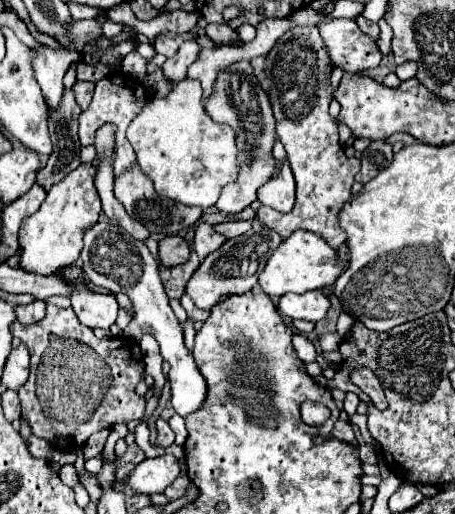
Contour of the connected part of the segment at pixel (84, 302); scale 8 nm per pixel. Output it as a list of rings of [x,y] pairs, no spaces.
[[[77,289],[71,295],[71,307],[79,321],[87,327],[109,329],[117,319],[117,299],[109,293],[93,293],[87,289]]]

